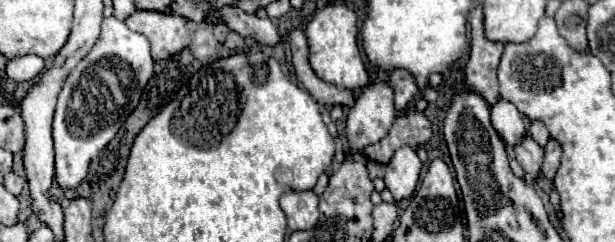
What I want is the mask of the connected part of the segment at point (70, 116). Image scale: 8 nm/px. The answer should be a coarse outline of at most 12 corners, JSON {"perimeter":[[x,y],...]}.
{"perimeter":[[114,16],[64,80],[56,182],[80,184],[154,76]]}

